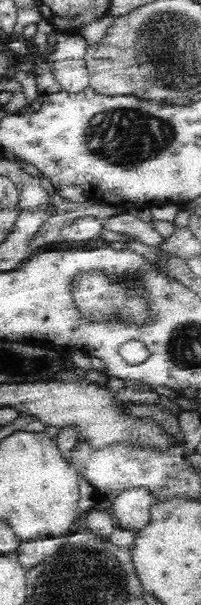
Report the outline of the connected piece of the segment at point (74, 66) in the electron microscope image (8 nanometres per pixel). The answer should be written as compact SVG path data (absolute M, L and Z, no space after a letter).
M84 58L55 61L51 64L51 74L62 90L79 92L89 87L89 71Z

